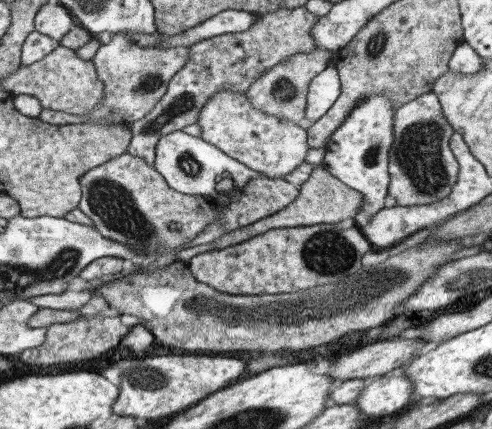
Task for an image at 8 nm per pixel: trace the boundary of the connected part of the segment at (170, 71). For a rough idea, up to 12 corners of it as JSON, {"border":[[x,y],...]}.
{"border":[[112,34],[91,62],[104,98],[81,116],[130,124],[165,94],[189,47]]}

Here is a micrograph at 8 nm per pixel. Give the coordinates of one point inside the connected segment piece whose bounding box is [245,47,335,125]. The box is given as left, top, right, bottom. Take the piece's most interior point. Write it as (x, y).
(280, 91)

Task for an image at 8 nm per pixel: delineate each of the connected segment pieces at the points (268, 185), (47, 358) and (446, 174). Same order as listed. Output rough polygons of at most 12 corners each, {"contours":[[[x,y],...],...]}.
{"contours":[[[252,178],[223,210],[225,233],[285,208],[297,187]],[[79,316],[48,326],[13,360],[45,365],[99,357],[129,328],[118,317]],[[433,92],[394,111],[387,195],[451,193],[453,127]]]}

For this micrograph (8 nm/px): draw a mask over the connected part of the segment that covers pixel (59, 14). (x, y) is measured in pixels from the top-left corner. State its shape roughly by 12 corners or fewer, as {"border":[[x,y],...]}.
{"border":[[46,3],[34,16],[34,31],[58,44],[75,18]]}

